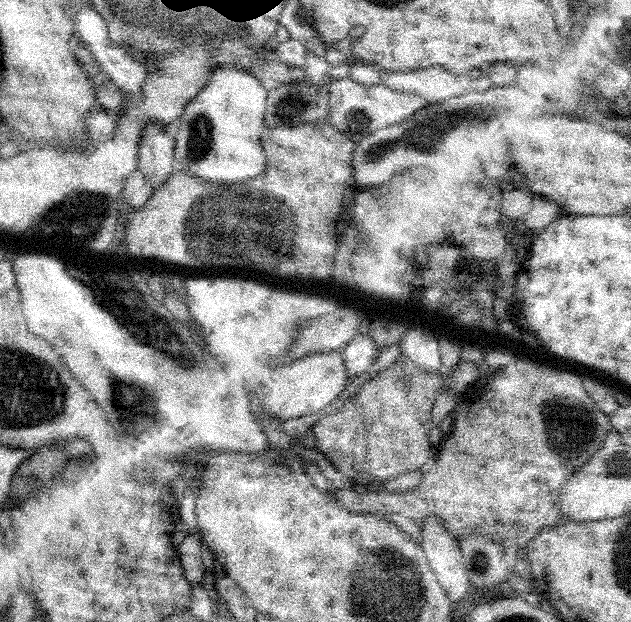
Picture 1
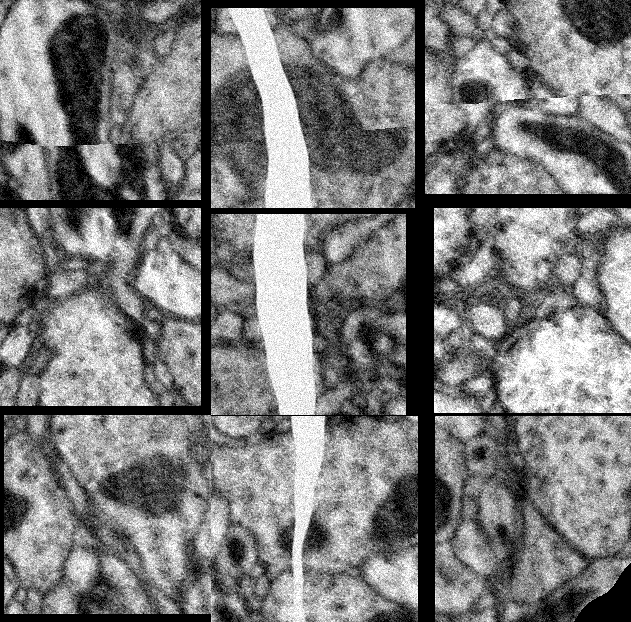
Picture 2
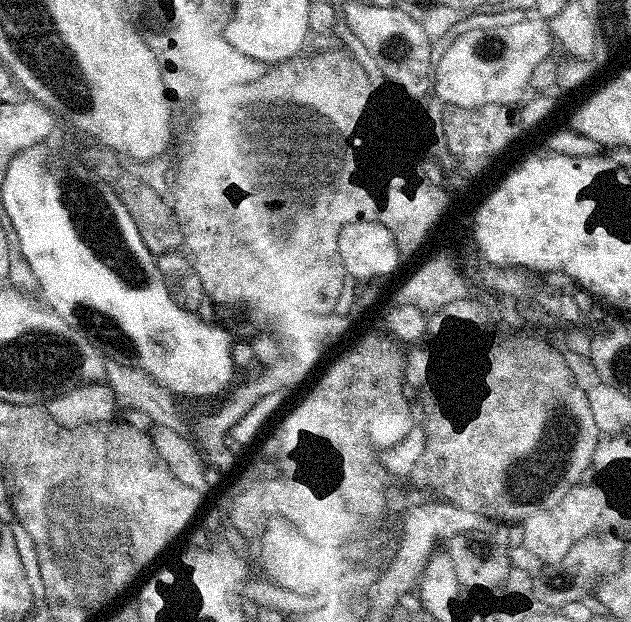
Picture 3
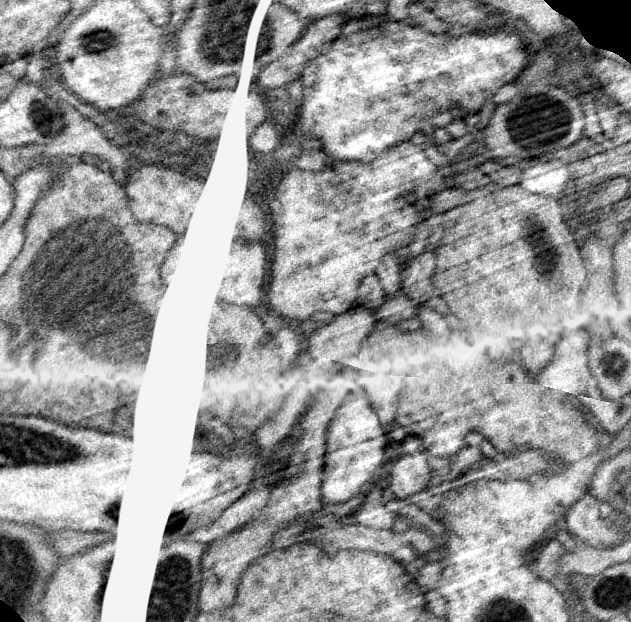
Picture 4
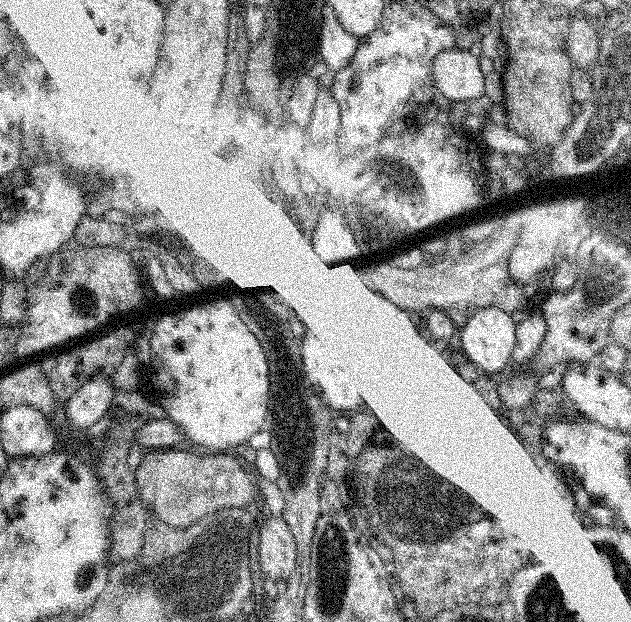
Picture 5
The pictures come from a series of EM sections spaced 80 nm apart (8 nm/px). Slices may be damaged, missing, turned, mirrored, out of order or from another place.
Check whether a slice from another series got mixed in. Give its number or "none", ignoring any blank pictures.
5

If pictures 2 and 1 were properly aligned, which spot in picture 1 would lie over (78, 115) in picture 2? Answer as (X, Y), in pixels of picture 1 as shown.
(124, 305)

